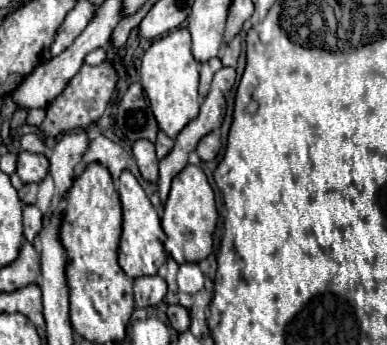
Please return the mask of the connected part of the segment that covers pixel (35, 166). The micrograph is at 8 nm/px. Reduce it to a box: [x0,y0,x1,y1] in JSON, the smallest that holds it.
[16,152,48,184]

